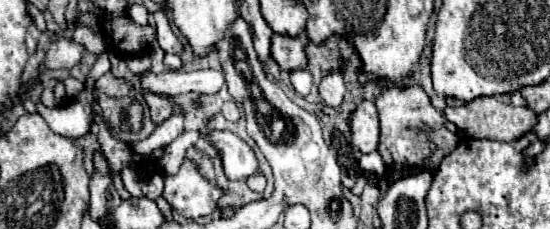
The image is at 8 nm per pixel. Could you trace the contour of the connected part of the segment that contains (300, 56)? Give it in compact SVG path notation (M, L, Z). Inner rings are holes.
M274 35L272 37L272 59L280 65L282 71L298 71L306 69L308 57L304 51L304 43L298 37L282 37Z

